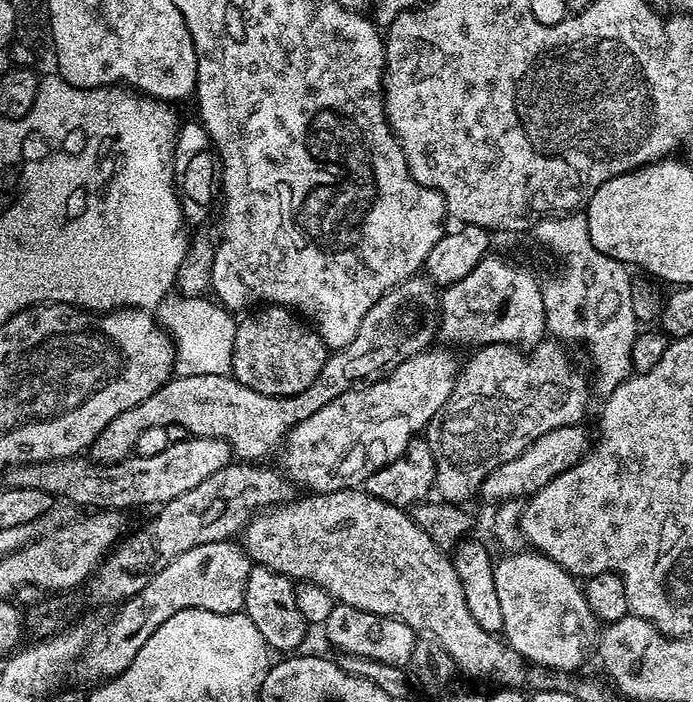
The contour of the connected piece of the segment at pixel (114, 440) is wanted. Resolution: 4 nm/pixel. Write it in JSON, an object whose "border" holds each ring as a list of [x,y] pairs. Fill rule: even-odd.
{"border":[[[417,274],[404,280],[398,286],[391,288],[381,300],[374,302],[374,306],[370,306],[370,314],[366,314],[366,318],[362,318],[362,326],[358,326],[358,334],[354,334],[354,342],[350,342],[350,346],[333,351],[329,355],[328,361],[322,366],[322,374],[318,374],[318,378],[314,378],[314,382],[310,382],[310,386],[306,386],[306,390],[302,390],[302,394],[294,394],[293,396],[271,396],[270,394],[258,394],[258,390],[250,390],[250,386],[242,386],[242,382],[238,382],[231,375],[219,376],[218,374],[198,374],[197,376],[182,376],[179,374],[173,375],[172,379],[165,382],[161,388],[154,390],[154,394],[150,394],[150,398],[146,398],[142,402],[138,402],[134,406],[130,406],[130,410],[122,410],[122,414],[118,414],[118,418],[114,418],[103,428],[98,434],[98,438],[93,442],[90,449],[90,456],[97,464],[117,464],[123,460],[127,460],[129,456],[133,455],[136,450],[136,443],[138,437],[141,436],[145,430],[150,430],[153,426],[162,426],[169,428],[171,424],[174,426],[186,426],[186,430],[193,436],[209,436],[210,438],[222,438],[232,445],[233,453],[241,461],[244,462],[260,462],[265,458],[267,452],[275,453],[277,449],[284,443],[284,439],[288,437],[290,432],[294,430],[300,422],[306,422],[306,418],[310,418],[310,414],[314,414],[318,410],[322,410],[322,406],[326,406],[326,402],[330,402],[334,398],[338,398],[349,388],[353,387],[357,382],[367,381],[369,378],[375,377],[377,374],[387,373],[393,368],[397,368],[402,362],[406,362],[410,356],[417,356],[420,352],[429,351],[433,347],[432,339],[437,339],[440,330],[440,297],[441,293],[438,291],[437,285],[433,284],[431,280],[425,278],[423,275]]]}

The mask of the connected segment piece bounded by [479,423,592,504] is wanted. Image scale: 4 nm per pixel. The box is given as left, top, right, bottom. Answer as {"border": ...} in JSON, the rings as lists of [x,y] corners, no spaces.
{"border":[[[581,423],[572,424],[570,427],[558,427],[536,439],[522,455],[503,463],[486,477],[479,491],[481,498],[494,502],[493,504],[501,504],[505,500],[521,499],[522,494],[526,492],[534,494],[543,489],[554,477],[560,476],[589,455],[592,438],[589,438],[584,427]]]}

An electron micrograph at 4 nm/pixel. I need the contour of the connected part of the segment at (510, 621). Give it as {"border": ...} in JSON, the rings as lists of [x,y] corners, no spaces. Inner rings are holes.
{"border":[[[535,550],[527,551],[517,551],[515,554],[505,555],[508,557],[496,564],[494,582],[498,586],[498,598],[502,605],[503,639],[508,647],[532,664],[576,672],[582,669],[580,667],[583,666],[584,659],[587,658],[588,651],[592,648],[592,643],[595,640],[597,643],[598,621],[596,615],[587,604],[585,589],[578,583],[577,577],[570,575],[565,568],[558,566],[558,562],[554,562],[550,557],[542,556]]]}

